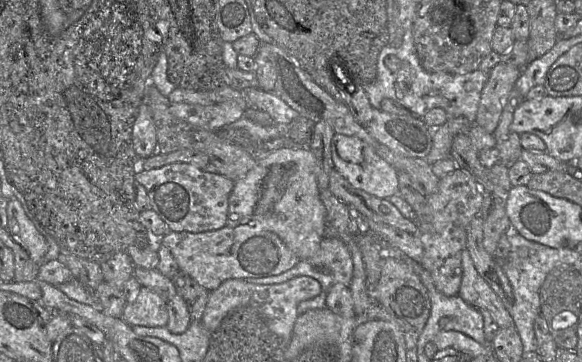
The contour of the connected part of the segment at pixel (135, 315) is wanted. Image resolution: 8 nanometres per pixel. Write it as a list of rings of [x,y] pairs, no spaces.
[[[142,286],[133,301],[127,302],[122,319],[129,325],[163,327],[168,323],[165,299],[156,291]]]

